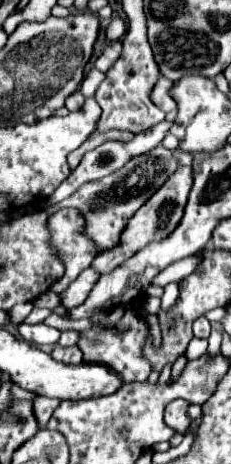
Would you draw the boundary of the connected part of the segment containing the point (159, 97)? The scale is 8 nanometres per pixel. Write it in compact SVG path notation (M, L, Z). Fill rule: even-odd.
M160 77L152 89L152 101L156 107L160 107L164 113L170 113L176 109L176 101L170 97L168 89L172 87L172 81L168 81L166 77Z

